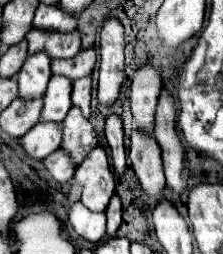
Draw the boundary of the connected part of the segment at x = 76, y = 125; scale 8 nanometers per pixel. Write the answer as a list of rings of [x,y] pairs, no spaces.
[[[71,106],[67,118],[63,120],[63,144],[61,148],[69,150],[73,160],[81,164],[89,150],[97,146],[97,134],[93,130],[93,124],[81,114],[81,108]]]

